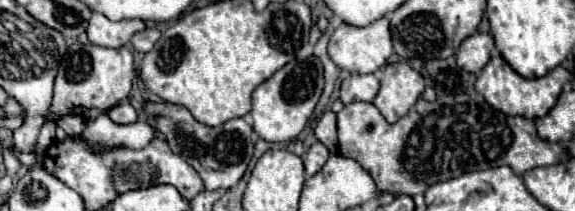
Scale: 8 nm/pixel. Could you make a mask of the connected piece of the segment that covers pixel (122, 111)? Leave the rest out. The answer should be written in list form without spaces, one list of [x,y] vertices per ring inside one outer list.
[[[121,102],[119,106],[115,106],[109,116],[111,120],[115,120],[115,124],[133,124],[137,120],[137,112],[129,102]]]

